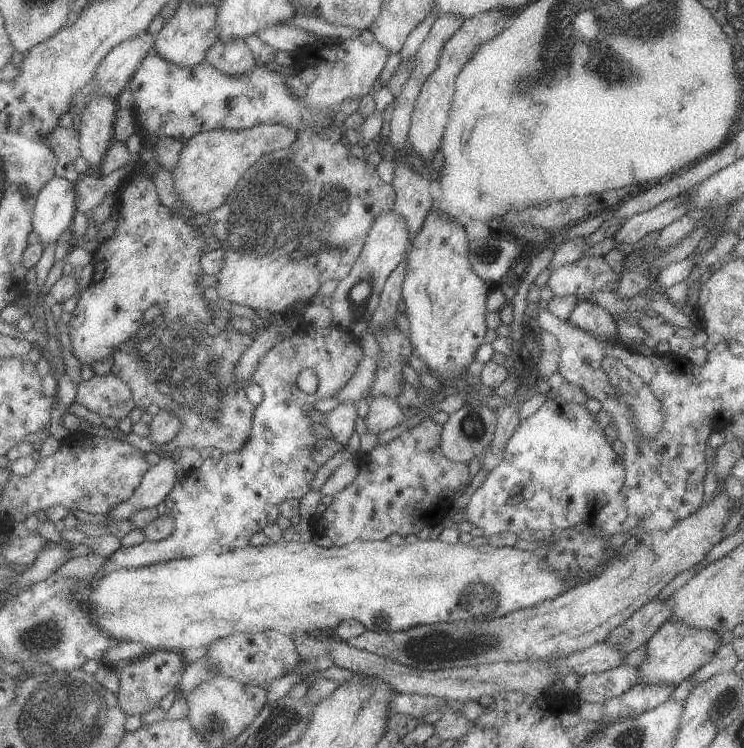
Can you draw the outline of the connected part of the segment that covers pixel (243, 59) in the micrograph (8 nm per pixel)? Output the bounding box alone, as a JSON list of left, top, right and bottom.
[205,38,258,76]

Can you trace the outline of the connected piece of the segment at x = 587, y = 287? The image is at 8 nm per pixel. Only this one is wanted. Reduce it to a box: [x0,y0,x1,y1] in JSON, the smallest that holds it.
[547,256,620,296]

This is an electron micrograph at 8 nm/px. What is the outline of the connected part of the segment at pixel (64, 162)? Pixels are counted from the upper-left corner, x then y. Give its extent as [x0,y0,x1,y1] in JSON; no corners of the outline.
[46,128,82,184]

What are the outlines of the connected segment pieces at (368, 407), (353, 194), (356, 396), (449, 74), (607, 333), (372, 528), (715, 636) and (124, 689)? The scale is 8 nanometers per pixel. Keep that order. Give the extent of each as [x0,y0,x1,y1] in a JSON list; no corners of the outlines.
[[364,396,406,435],[207,127,396,316],[335,355,377,403],[408,10,514,164],[569,300,621,341],[311,418,471,546],[636,620,722,685],[116,650,185,716]]

